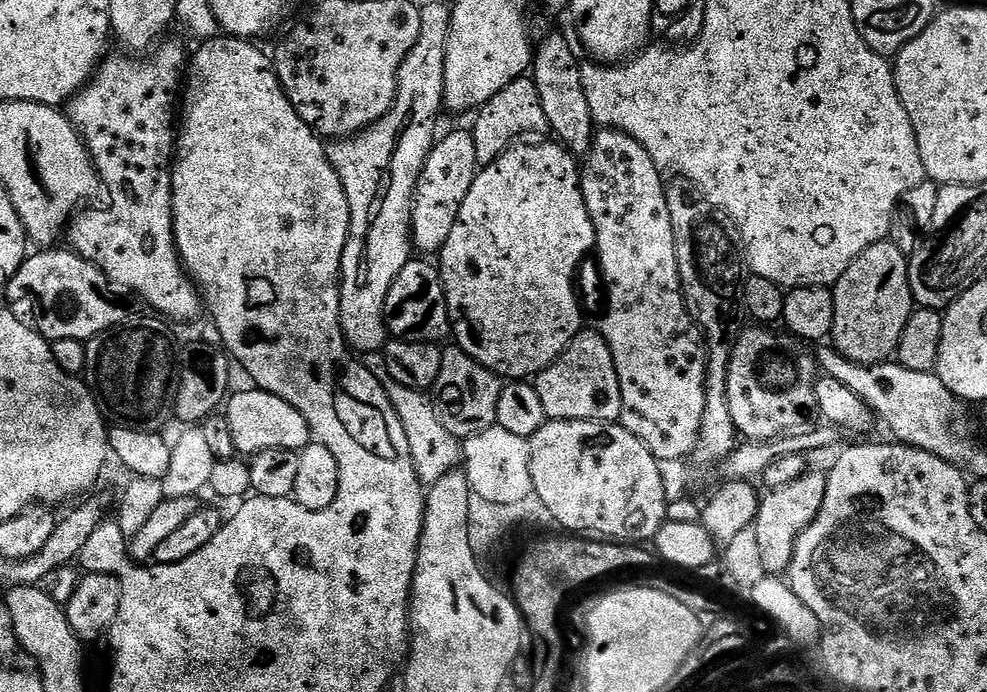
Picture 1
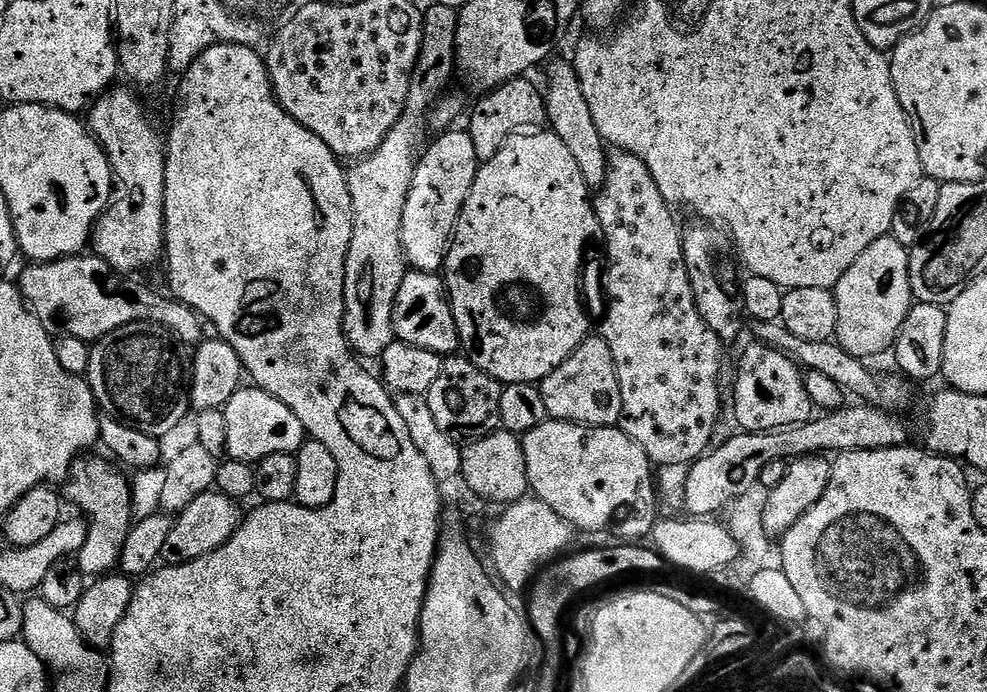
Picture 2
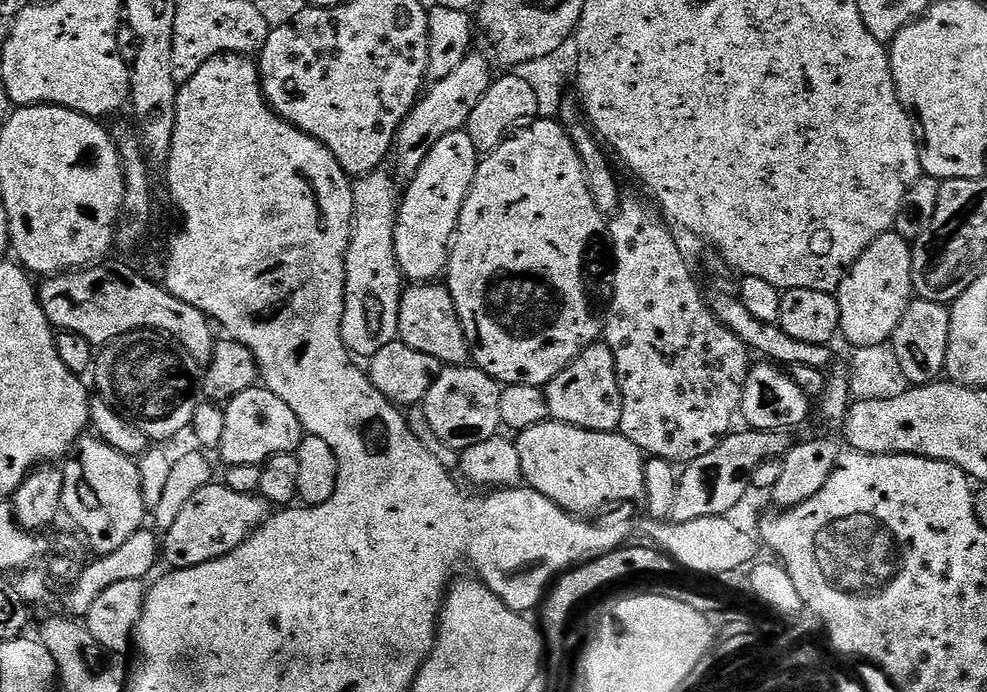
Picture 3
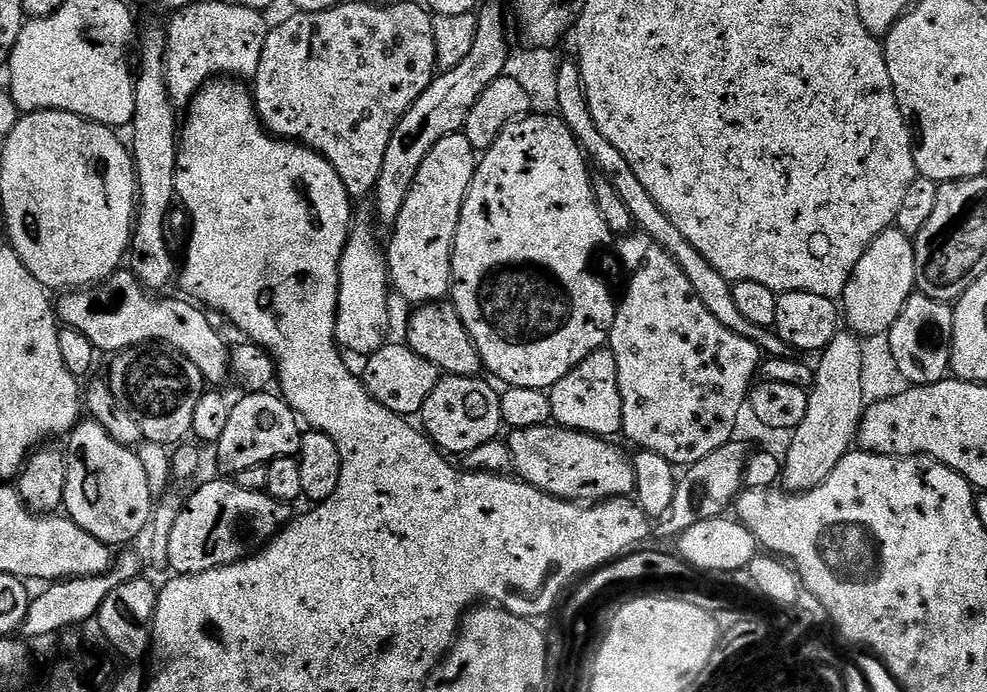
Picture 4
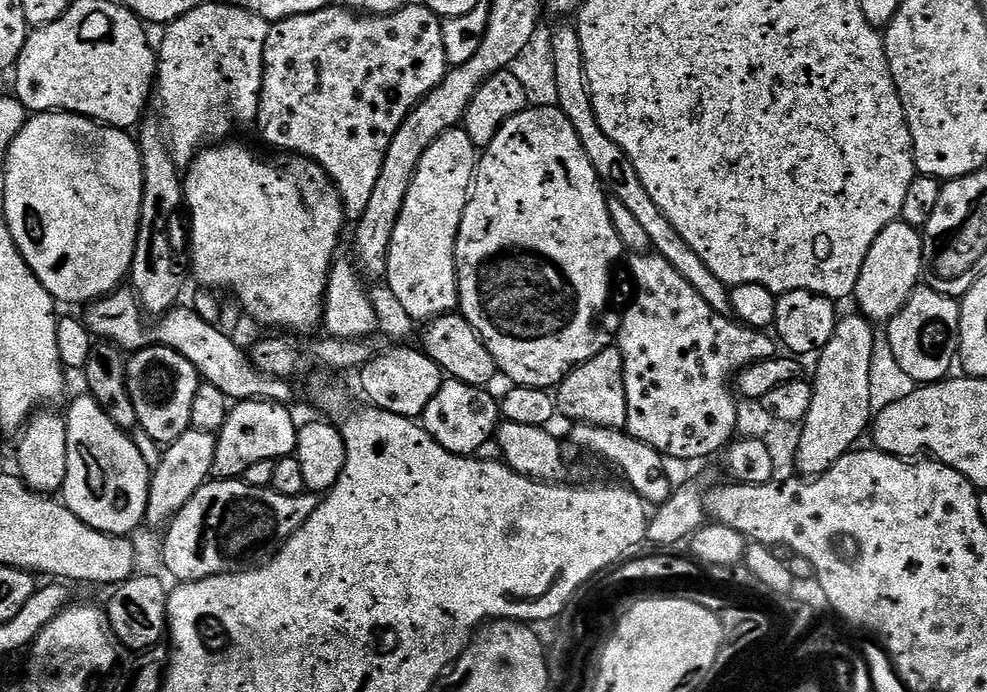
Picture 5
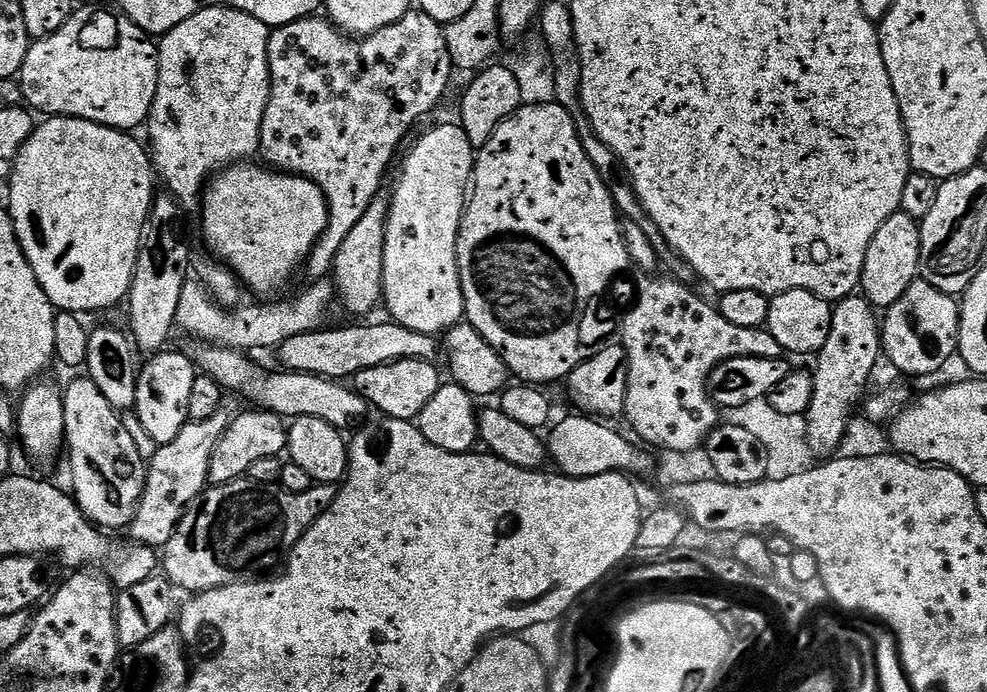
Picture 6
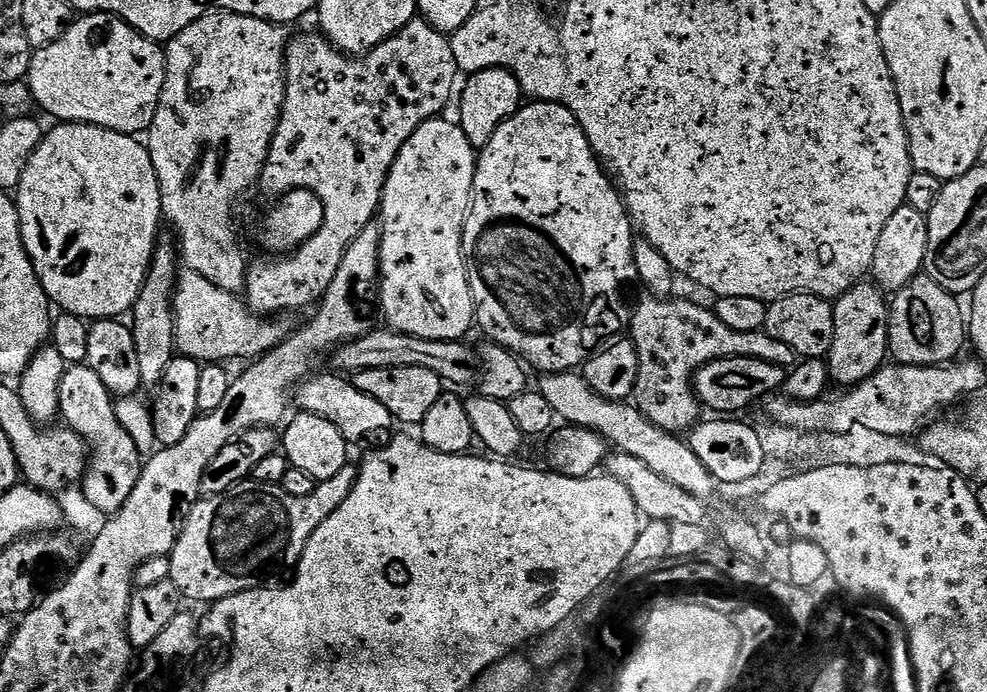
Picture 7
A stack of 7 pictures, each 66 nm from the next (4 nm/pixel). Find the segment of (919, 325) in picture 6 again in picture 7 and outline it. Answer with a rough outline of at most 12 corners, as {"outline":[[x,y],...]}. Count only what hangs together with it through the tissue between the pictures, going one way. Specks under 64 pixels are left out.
{"outline":[[923,274],[890,300],[893,361],[944,366],[966,344],[953,293]]}

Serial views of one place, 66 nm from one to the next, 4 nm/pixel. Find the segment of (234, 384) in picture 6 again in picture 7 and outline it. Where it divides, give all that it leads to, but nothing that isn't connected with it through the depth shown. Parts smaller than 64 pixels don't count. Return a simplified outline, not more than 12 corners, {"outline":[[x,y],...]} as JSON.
{"outline":[[335,371],[296,385],[300,412],[349,442],[393,427],[390,410]]}

